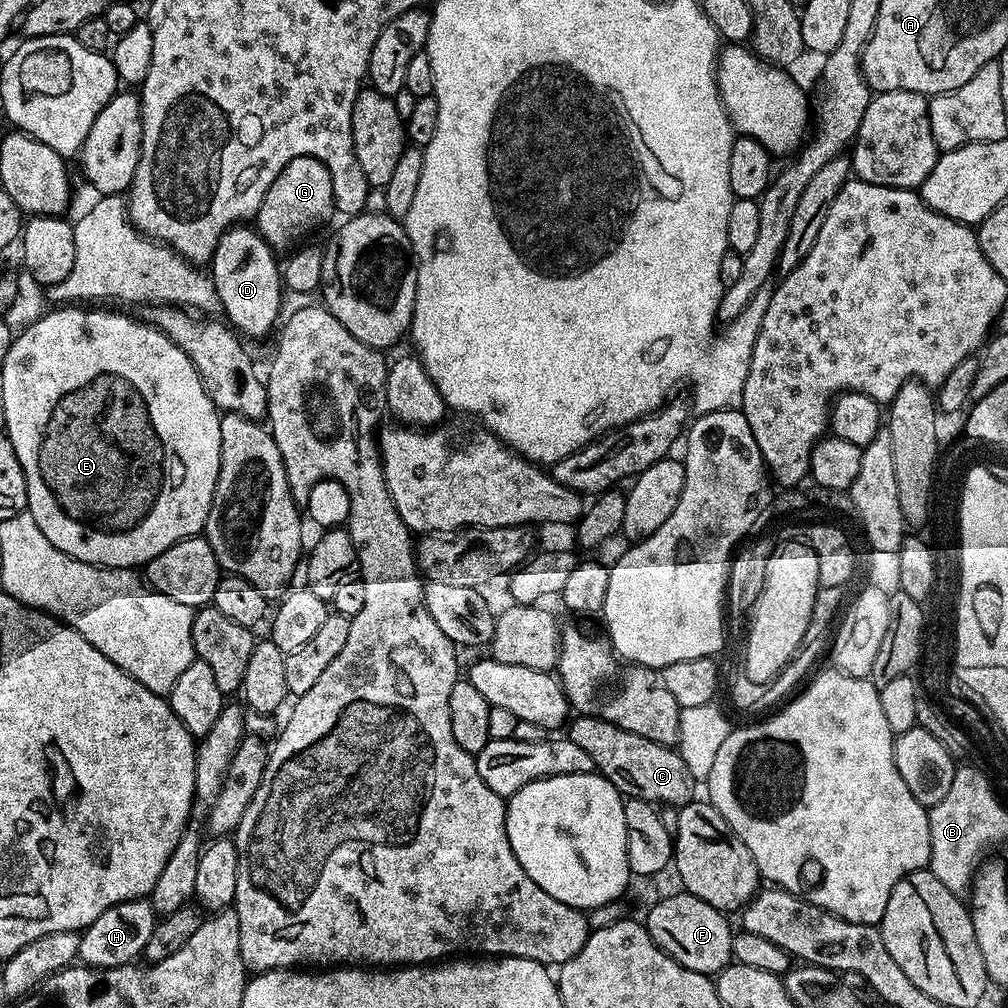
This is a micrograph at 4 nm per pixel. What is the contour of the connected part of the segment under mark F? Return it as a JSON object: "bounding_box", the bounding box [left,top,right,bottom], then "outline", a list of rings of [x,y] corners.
{"bounding_box":[646,891,734,974],"outline":[[[682,891],[673,897],[662,897],[648,912],[646,927],[650,938],[670,958],[674,958],[686,970],[715,974],[726,965],[733,963],[732,938],[734,928],[728,925],[729,917],[710,902],[702,902],[694,894]]]}

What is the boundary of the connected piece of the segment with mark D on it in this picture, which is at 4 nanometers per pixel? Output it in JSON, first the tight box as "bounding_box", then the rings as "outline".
{"bounding_box":[210,226,282,336],"outline":[[[252,226],[227,228],[218,238],[218,246],[210,261],[210,275],[227,323],[237,333],[264,336],[281,319],[282,279],[277,253]]]}

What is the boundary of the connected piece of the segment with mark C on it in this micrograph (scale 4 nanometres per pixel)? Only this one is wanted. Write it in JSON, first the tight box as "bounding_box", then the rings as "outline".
{"bounding_box":[566,715,694,806],"outline":[[[577,715],[575,719],[567,725],[566,739],[586,750],[593,769],[608,779],[620,793],[631,793],[633,797],[657,806],[681,806],[693,799],[694,781],[679,751],[650,738],[630,734],[630,730],[622,730],[597,716]]]}

